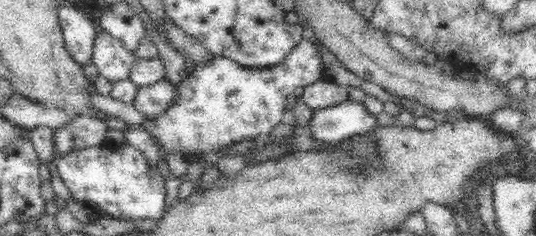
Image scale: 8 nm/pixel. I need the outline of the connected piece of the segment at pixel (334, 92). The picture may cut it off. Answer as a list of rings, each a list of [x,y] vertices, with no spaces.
[[[322,80],[305,86],[301,101],[311,109],[329,107],[341,102],[359,102],[366,105],[368,93],[362,87],[337,85]]]

